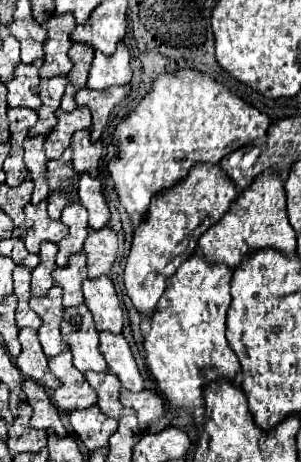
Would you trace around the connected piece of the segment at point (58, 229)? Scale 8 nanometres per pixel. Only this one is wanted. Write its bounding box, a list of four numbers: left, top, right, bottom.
[24,201,68,253]

